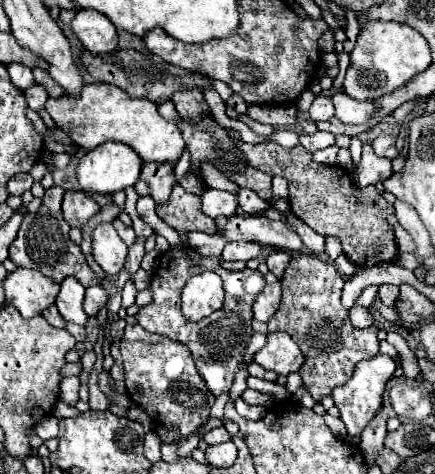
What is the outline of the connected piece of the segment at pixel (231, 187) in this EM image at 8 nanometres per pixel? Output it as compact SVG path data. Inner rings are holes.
M201 162L201 164L199 164L199 172L201 172L201 176L203 176L203 180L205 180L205 184L207 184L209 188L229 190L229 192L237 194L237 184L231 182L229 178L225 178L223 172L219 172L211 162Z

